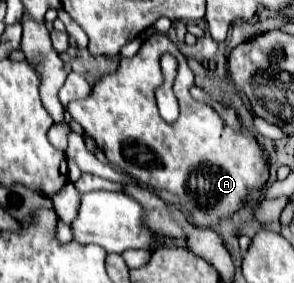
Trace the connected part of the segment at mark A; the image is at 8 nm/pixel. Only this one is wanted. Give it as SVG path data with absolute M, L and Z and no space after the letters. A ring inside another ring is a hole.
M156 33L144 39L142 49L134 57L122 57L114 73L100 77L86 99L72 101L66 109L70 111L72 119L78 121L84 127L84 131L96 141L96 145L104 151L106 159L112 165L118 165L124 173L150 185L152 189L164 189L174 193L180 199L182 209L188 213L188 217L196 227L214 227L222 219L232 217L240 207L244 207L252 199L254 193L258 193L268 183L270 163L264 157L264 145L256 139L256 135L244 123L240 123L240 129L226 125L226 121L220 117L216 109L192 99L190 95L192 85L194 85L194 73L188 67L186 57L166 35ZM164 53L170 53L178 61L174 95L180 105L180 117L174 123L166 123L158 115L154 97L156 89L164 83L164 73L160 67L160 57Z

